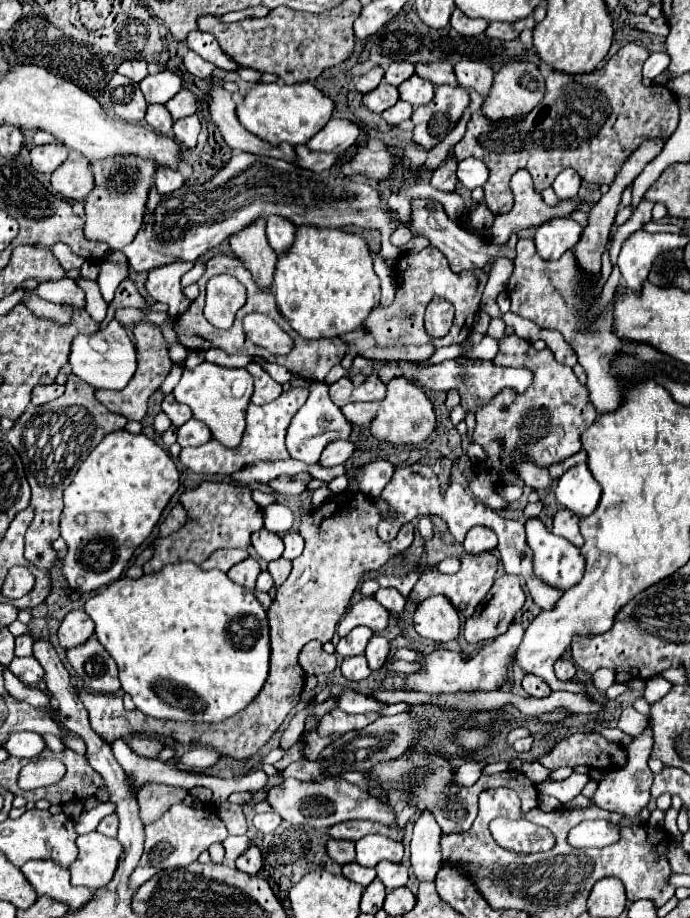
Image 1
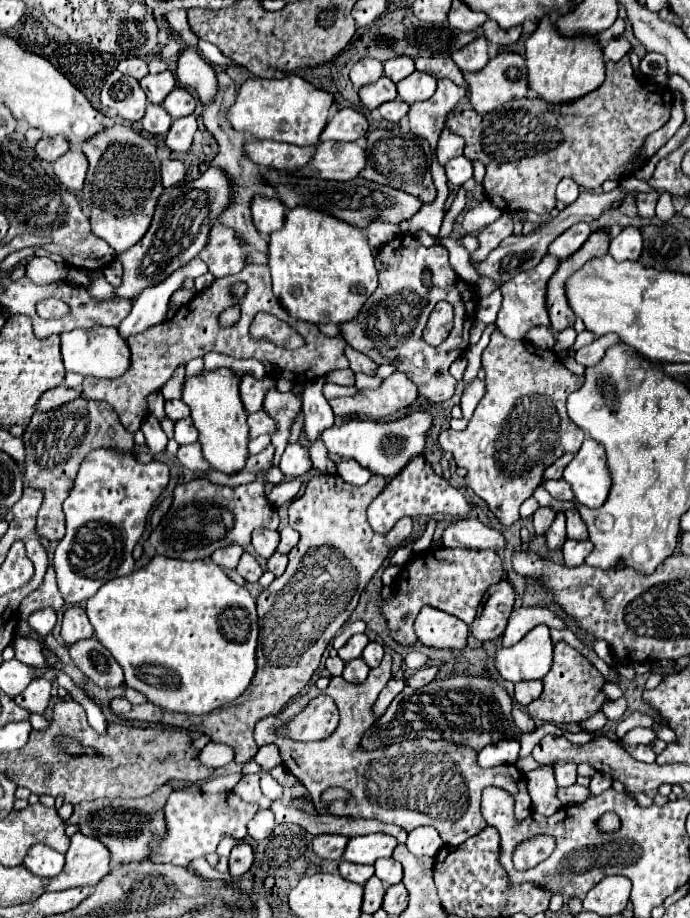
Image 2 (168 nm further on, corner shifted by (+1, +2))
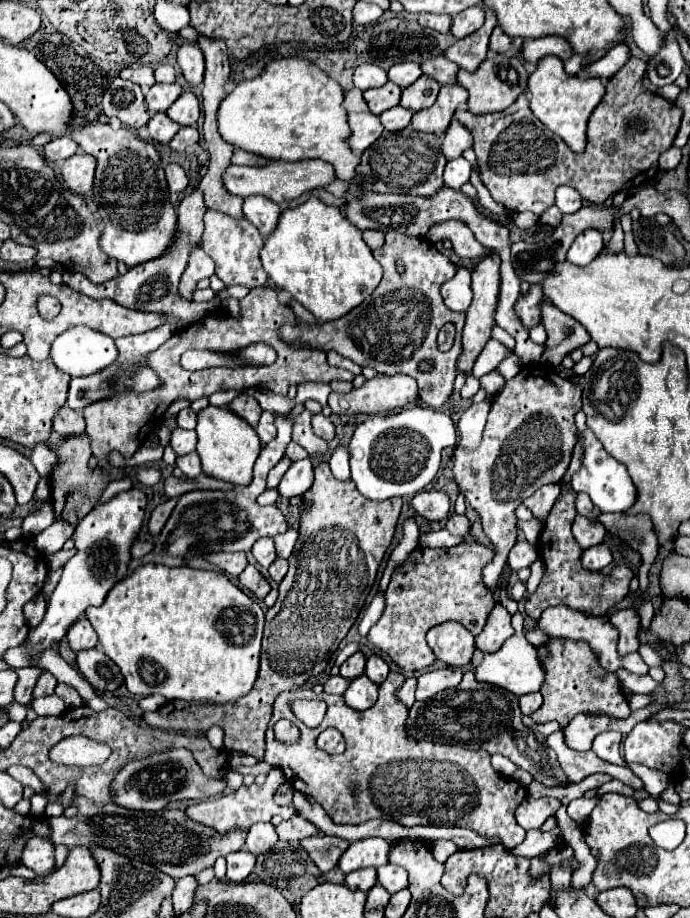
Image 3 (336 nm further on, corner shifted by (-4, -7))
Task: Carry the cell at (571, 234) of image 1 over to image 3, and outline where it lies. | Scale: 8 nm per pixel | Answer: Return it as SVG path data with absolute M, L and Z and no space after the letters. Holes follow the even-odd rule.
M599 230L581 232L567 252L567 260L575 266L587 266L603 248L603 238Z

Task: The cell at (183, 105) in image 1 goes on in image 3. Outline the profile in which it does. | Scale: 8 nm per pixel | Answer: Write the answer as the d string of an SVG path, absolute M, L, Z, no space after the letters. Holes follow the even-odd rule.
M183 92L181 98L177 98L177 102L173 102L173 106L167 110L167 116L179 126L195 126L199 114L201 114L199 100L193 92Z

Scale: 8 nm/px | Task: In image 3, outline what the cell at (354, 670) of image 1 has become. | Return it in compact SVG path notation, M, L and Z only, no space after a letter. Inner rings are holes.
M365 674L351 680L349 688L345 690L343 694L345 702L355 708L355 710L365 710L365 708L371 708L377 700L377 684L371 682Z

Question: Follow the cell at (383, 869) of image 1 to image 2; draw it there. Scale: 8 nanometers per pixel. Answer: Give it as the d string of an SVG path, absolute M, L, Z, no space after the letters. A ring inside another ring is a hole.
M380 859L380 861L374 863L374 867L376 867L376 877L382 879L382 883L386 887L396 885L396 883L402 881L402 865L398 861L394 861L394 859Z

